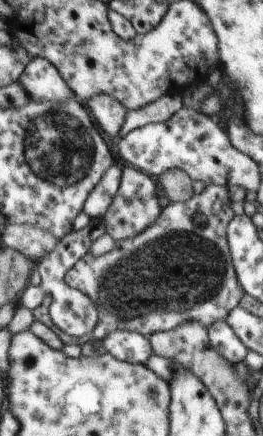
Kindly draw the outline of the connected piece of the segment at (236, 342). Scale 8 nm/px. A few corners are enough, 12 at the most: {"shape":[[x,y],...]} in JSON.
{"shape":[[226,321],[207,327],[211,346],[228,362],[240,362],[247,347]]}

